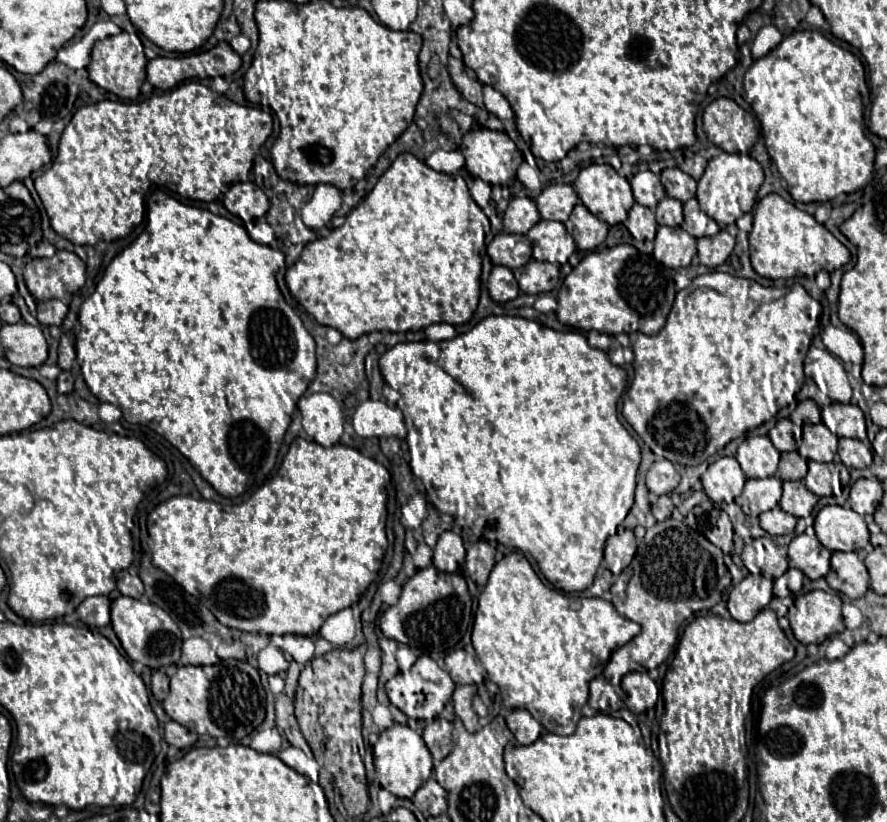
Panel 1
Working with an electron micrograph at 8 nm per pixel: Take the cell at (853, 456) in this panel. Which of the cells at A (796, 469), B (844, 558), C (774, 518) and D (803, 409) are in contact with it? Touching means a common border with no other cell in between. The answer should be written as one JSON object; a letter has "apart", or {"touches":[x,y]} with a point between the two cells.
{"A":"apart","B":"apart","C":"apart","D":"apart"}

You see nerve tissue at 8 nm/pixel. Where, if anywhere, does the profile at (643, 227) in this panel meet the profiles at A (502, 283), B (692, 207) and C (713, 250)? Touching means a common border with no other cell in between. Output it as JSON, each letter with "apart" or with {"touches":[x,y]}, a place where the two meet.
{"A":"apart","B":"apart","C":"apart"}

